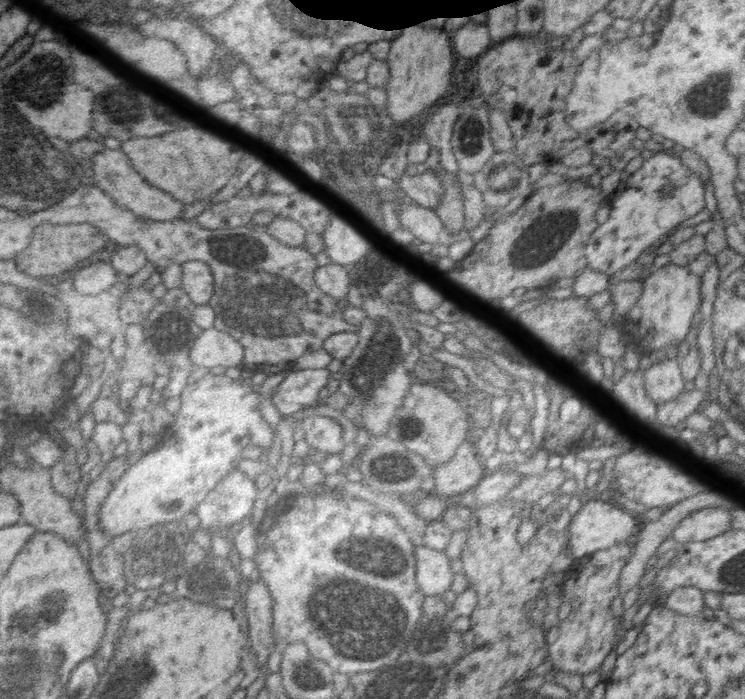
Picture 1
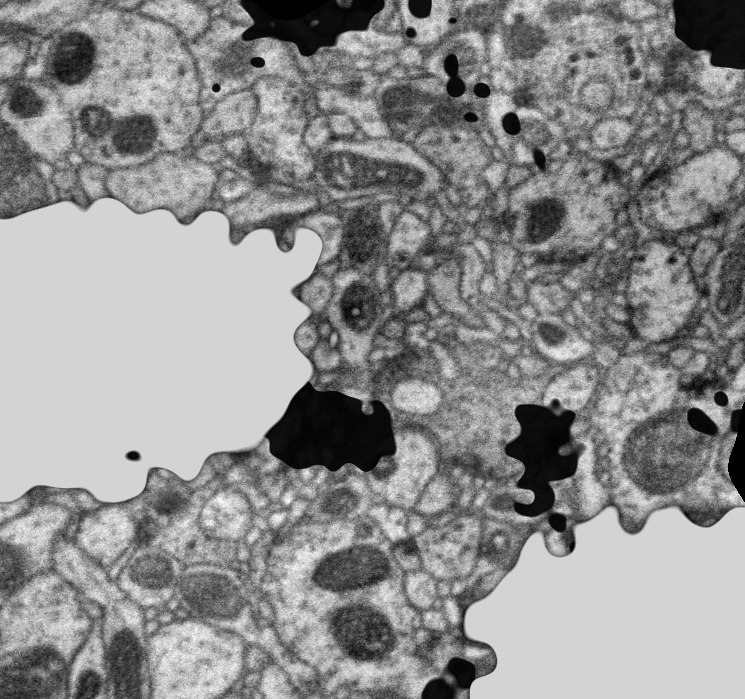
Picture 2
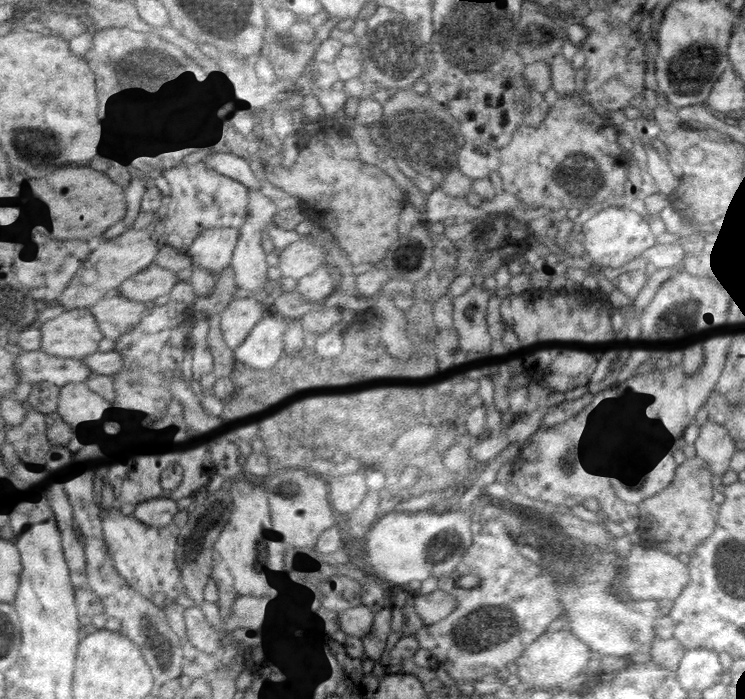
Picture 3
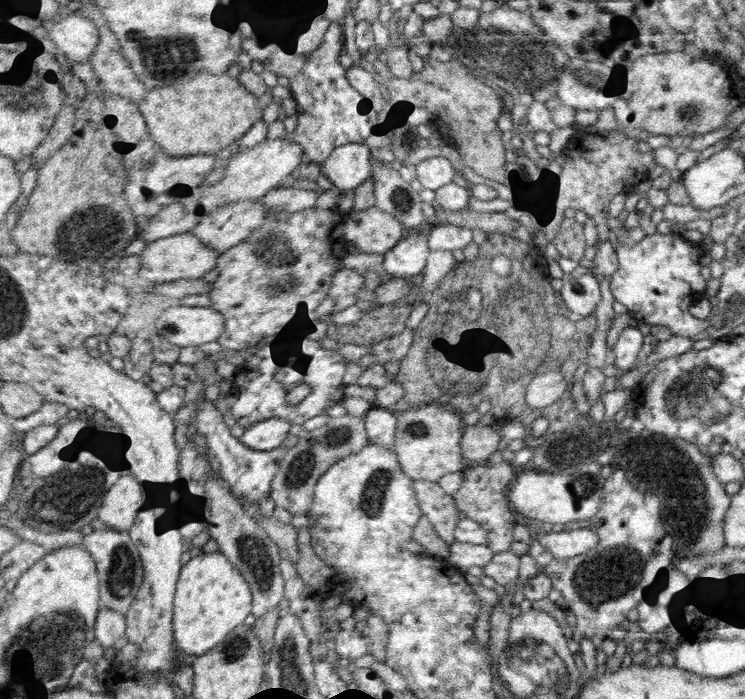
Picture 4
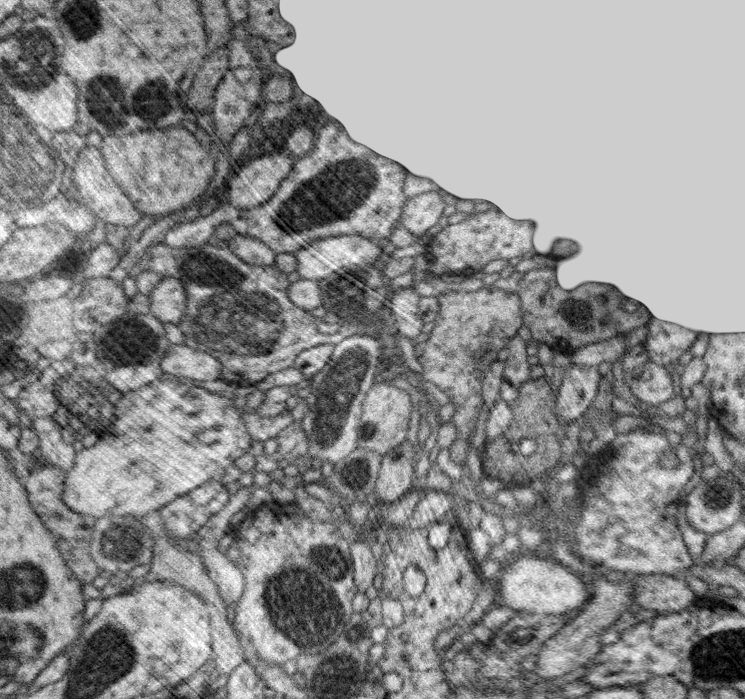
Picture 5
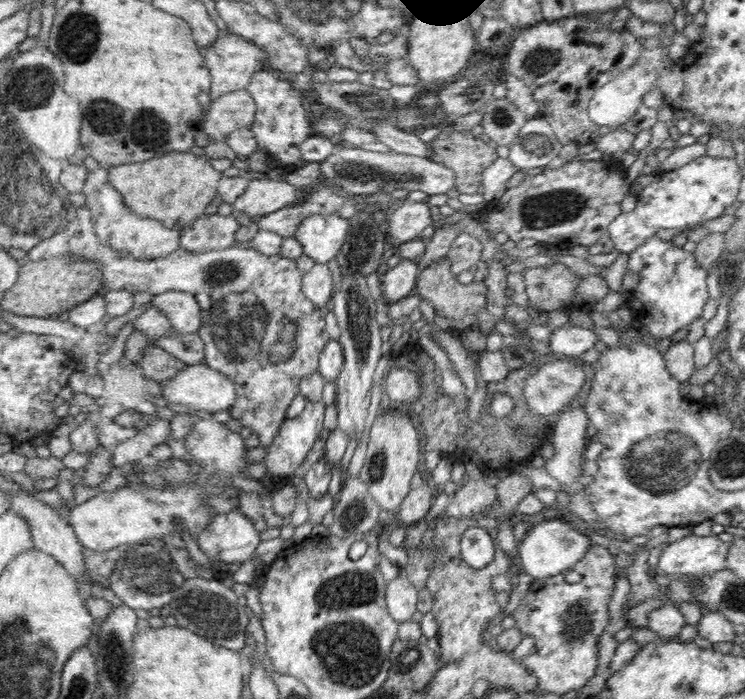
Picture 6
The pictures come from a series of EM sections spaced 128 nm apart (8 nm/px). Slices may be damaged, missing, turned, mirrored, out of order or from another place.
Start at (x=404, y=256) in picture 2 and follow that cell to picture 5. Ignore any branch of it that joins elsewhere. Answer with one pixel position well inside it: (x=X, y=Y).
(x=425, y=212)

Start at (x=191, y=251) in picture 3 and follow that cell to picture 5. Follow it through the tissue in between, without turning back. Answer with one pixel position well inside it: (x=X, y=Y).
(x=328, y=258)

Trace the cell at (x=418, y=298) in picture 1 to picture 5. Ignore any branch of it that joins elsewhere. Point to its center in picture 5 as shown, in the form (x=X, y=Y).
(x=405, y=305)

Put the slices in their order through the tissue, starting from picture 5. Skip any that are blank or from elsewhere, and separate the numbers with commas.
5, 1, 6, 2, 4, 3

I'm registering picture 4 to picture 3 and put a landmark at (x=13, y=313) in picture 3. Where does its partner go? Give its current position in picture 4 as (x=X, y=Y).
(x=98, y=240)

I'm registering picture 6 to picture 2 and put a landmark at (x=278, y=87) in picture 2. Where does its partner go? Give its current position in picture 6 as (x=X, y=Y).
(x=278, y=96)

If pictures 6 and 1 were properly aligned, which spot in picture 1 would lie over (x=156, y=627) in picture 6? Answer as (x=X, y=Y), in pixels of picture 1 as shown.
(x=156, y=611)

